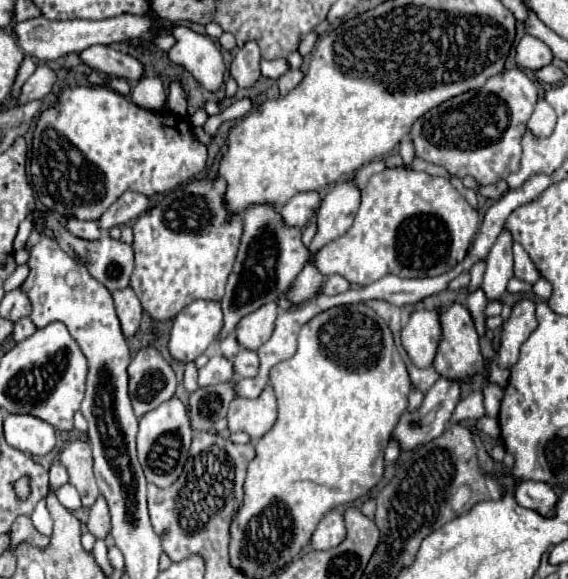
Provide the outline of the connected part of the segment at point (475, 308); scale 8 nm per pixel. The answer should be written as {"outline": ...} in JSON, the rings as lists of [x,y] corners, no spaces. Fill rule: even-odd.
{"outline":[[[481,288],[473,290],[473,292],[469,294],[469,298],[467,298],[467,308],[469,308],[469,312],[471,312],[473,320],[475,320],[475,326],[477,326],[477,332],[479,332],[479,334],[485,332],[485,314],[483,314],[485,306],[487,306],[485,292],[483,292]]]}

